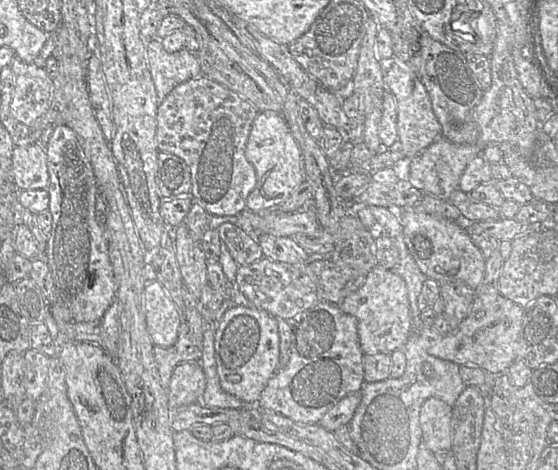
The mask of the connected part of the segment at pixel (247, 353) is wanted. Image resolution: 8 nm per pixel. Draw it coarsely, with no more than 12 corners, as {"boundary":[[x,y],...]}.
{"boundary":[[233,306],[213,345],[222,390],[256,405],[281,367],[278,319]]}

